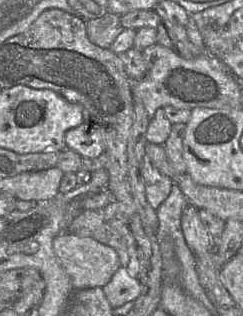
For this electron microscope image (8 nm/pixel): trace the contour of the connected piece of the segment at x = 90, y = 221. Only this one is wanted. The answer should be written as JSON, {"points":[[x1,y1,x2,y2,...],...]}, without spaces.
{"points":[[113,201,99,209,82,211,67,227,67,232,79,237,90,237,112,247,122,267,127,268,130,255,136,240,129,227,129,218,125,213,125,206]]}

